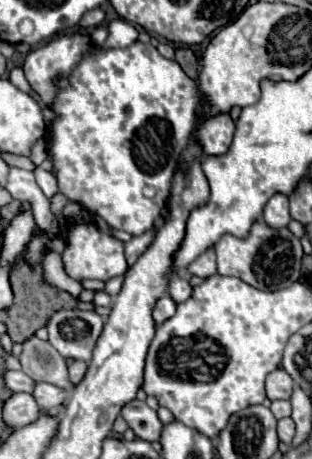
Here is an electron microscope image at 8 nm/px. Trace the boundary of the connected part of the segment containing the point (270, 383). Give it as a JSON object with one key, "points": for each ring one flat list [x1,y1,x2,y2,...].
{"points":[[276,369,266,375,266,397,270,401,290,399,292,385,294,385,294,381,290,379,290,375,284,369]]}

